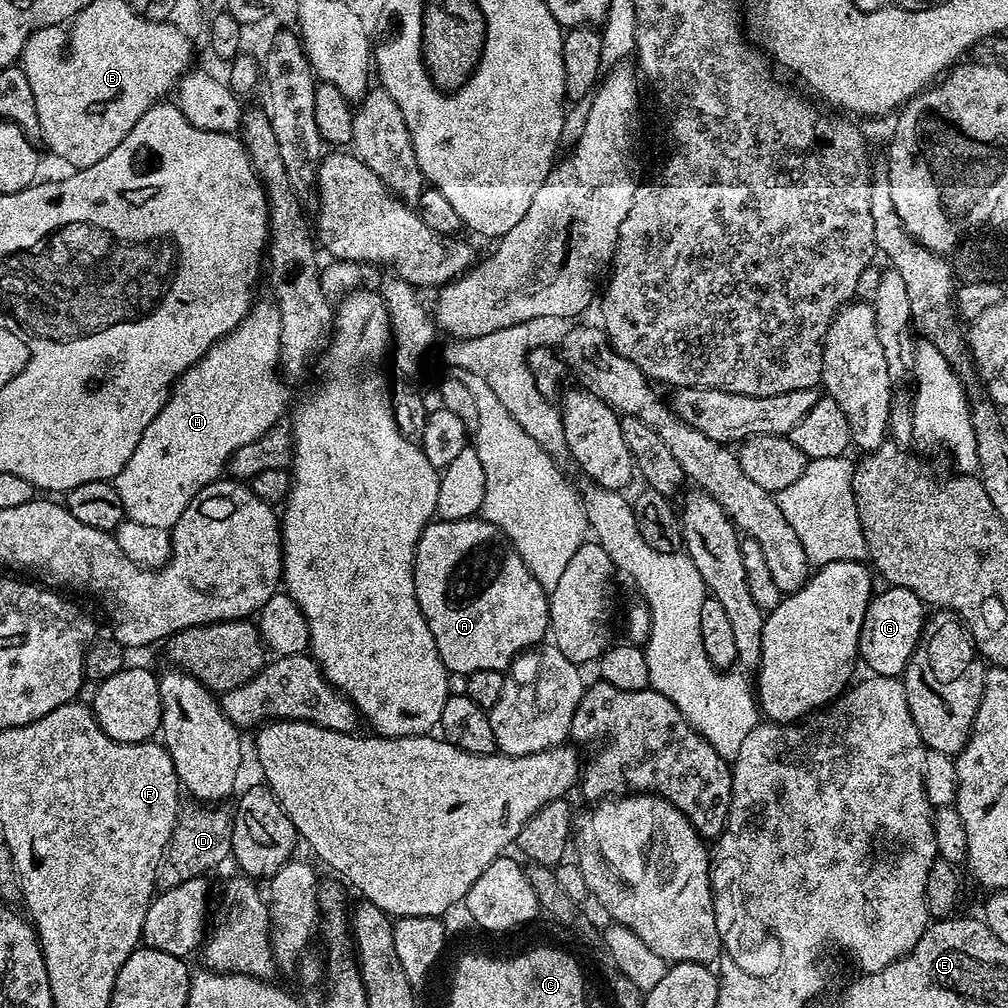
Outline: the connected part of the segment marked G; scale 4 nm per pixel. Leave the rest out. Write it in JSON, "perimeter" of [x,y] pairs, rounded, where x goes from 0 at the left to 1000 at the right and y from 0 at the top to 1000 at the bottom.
{"perimeter":[[[884,581],[870,586],[861,598],[859,613],[853,630],[852,654],[861,658],[861,667],[870,671],[892,672],[897,662],[903,657],[911,641],[913,631],[917,628],[919,600],[916,595],[898,583]]]}

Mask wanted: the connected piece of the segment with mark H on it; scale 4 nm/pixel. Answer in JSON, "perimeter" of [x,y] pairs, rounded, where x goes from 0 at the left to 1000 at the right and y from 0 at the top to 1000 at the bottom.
{"perimeter":[[[255,297],[242,318],[228,331],[213,337],[202,354],[186,365],[171,382],[167,398],[161,403],[157,415],[145,423],[137,442],[133,442],[133,450],[129,450],[129,458],[125,458],[125,462],[121,462],[115,471],[113,479],[117,494],[121,494],[126,515],[141,518],[141,522],[170,526],[177,514],[181,514],[181,506],[188,502],[192,490],[199,488],[205,480],[219,475],[236,442],[252,438],[279,420],[278,412],[281,411],[282,404],[283,409],[287,404],[278,364],[280,312],[276,312],[273,297],[265,297]]]}

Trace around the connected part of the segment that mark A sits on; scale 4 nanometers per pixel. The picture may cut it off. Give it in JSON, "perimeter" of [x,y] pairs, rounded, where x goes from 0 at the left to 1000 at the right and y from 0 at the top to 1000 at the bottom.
{"perimeter":[[[461,514],[454,517],[430,515],[428,520],[421,523],[421,529],[415,534],[415,542],[413,543],[409,561],[411,562],[411,585],[415,593],[415,601],[423,613],[423,621],[427,621],[427,629],[431,629],[435,649],[444,663],[445,668],[452,670],[453,667],[456,673],[460,673],[463,672],[464,668],[473,667],[474,665],[500,667],[517,647],[535,640],[539,636],[536,634],[545,630],[545,588],[536,580],[534,573],[530,573],[530,569],[524,564],[522,558],[518,558],[518,554],[512,549],[512,543],[500,533],[499,528],[496,528],[484,516],[479,514]]]}

